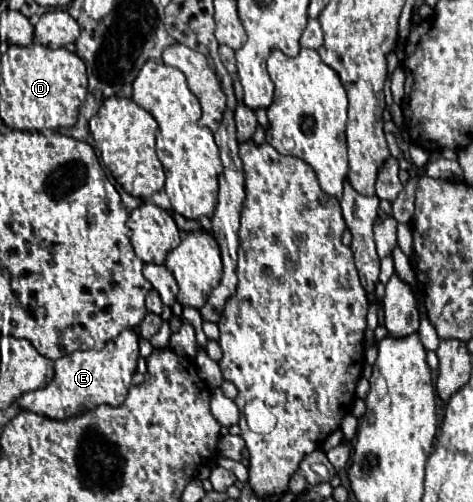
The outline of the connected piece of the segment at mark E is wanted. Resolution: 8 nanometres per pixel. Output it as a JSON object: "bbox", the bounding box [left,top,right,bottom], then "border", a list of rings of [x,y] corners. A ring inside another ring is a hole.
{"bbox":[17,331,139,419],"border":[[[121,331],[117,339],[109,341],[101,351],[75,351],[55,361],[55,377],[53,381],[37,391],[25,393],[17,403],[21,409],[45,415],[49,419],[67,419],[77,415],[81,409],[93,409],[101,403],[121,405],[131,387],[133,373],[137,369],[139,357],[139,337],[135,331]]]}

